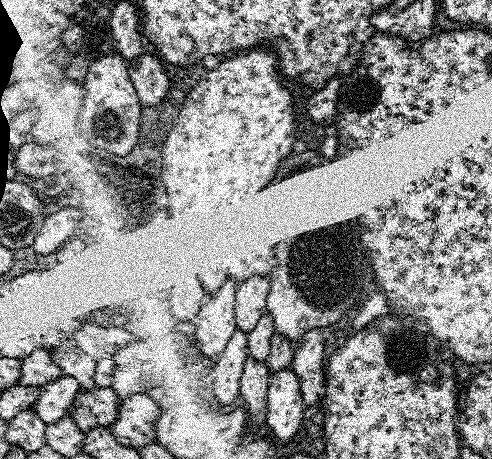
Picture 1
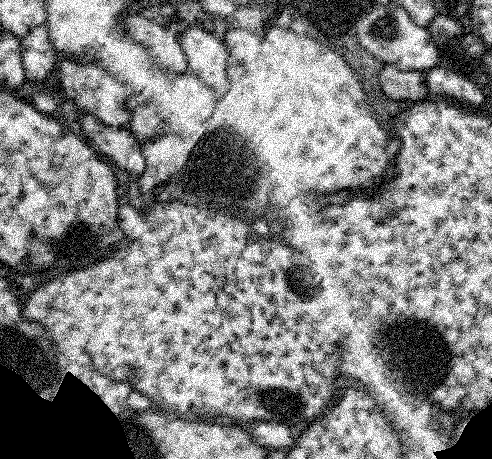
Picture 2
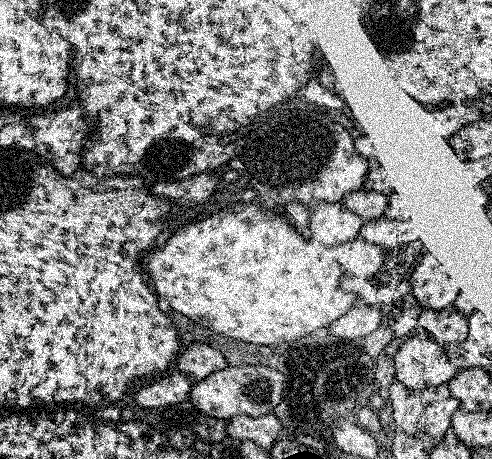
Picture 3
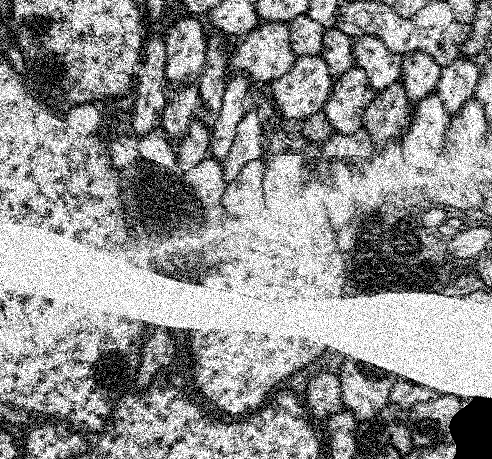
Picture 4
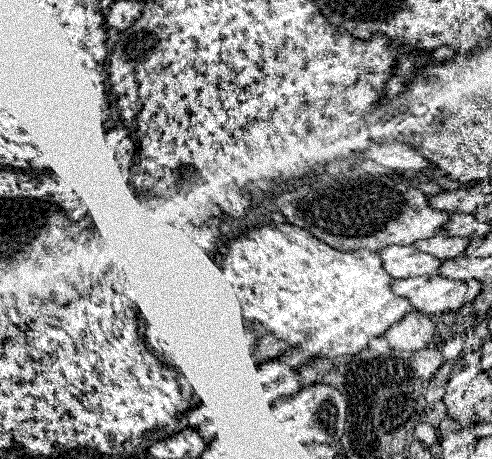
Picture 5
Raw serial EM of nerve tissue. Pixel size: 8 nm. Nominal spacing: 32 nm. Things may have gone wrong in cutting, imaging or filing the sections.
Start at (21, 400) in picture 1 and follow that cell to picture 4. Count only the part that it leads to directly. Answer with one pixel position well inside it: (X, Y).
(465, 137)

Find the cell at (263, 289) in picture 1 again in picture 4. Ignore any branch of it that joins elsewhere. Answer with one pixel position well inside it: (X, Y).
(243, 197)

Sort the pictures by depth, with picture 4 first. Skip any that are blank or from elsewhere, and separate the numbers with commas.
4, 5, 2, 3, 1

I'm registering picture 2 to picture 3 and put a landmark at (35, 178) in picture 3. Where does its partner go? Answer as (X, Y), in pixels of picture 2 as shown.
(382, 330)

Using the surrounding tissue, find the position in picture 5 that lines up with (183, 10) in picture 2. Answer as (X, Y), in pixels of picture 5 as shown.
(477, 308)

